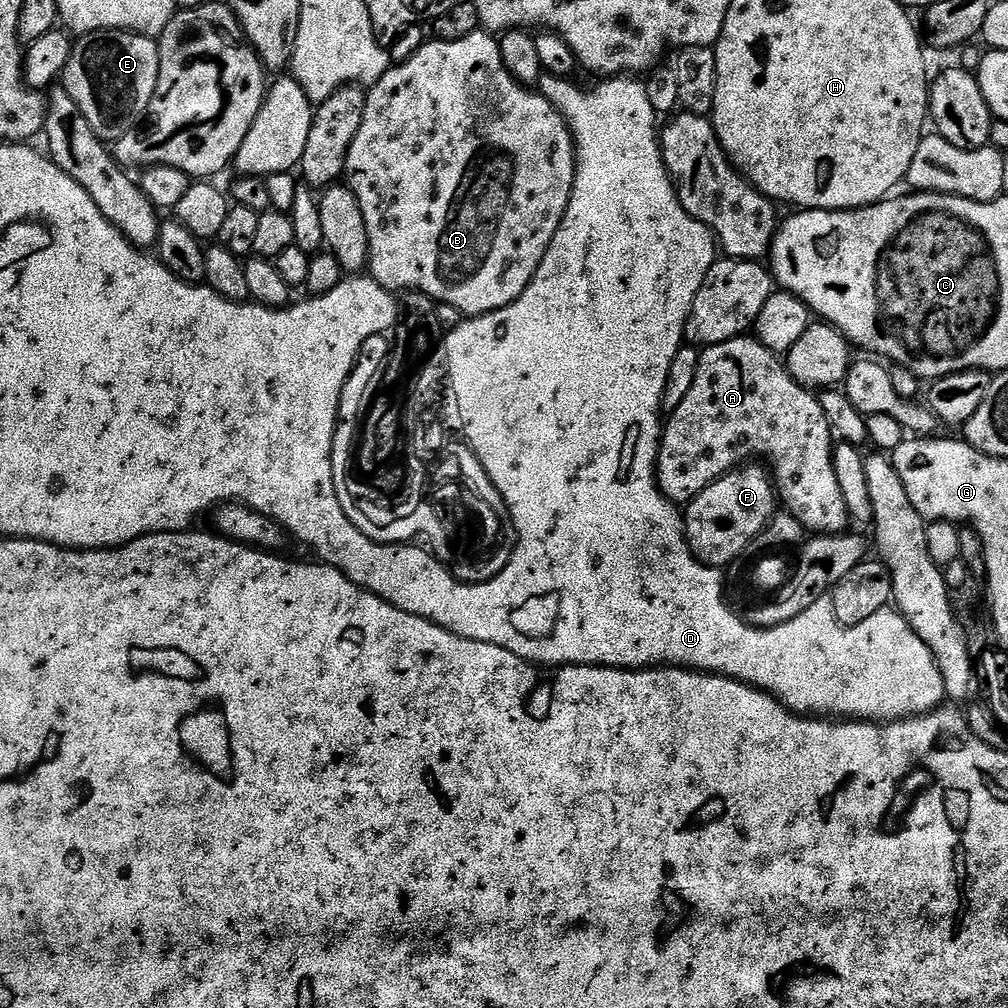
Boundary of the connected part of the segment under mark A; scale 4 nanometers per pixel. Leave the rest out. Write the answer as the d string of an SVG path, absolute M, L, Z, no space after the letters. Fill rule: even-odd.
M745 334L743 336L735 336L732 340L705 347L700 353L700 365L698 366L697 377L694 378L694 386L691 387L686 398L682 399L681 405L672 410L668 417L662 428L658 479L660 487L664 489L665 493L671 499L677 502L687 501L702 491L706 485L711 484L713 480L719 480L721 476L728 475L741 462L748 462L753 458L760 458L756 456L769 456L781 478L784 480L793 480L796 483L796 488L800 491L800 496L804 499L805 506L812 512L820 512L821 529L819 531L821 533L843 533L849 527L847 524L850 524L850 517L846 500L842 494L842 486L838 482L838 474L835 472L833 432L831 430L831 424L827 420L826 411L820 405L820 396L815 391L809 390L805 385L797 382L792 377L791 372L788 371L785 361L777 353L771 352L755 335Z

